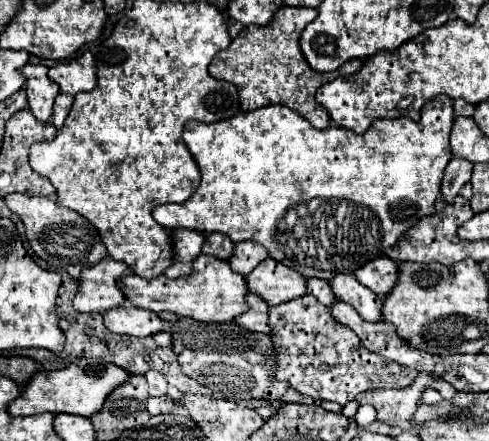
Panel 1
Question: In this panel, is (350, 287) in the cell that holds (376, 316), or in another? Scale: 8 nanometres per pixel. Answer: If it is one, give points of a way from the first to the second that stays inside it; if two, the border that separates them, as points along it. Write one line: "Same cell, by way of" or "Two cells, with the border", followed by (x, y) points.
Same cell, by way of (366, 296)

